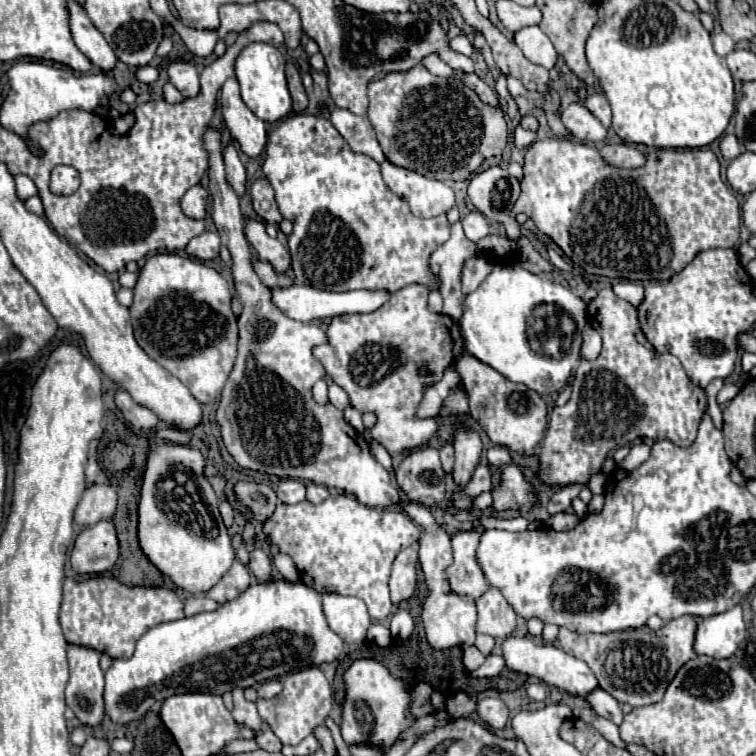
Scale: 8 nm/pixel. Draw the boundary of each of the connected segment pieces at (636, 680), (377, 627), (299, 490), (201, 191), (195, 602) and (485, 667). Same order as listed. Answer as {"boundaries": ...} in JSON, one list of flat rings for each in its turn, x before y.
{"boundaries":[[[682,616,670,620,658,632,650,630,648,626,628,628,612,634,576,634,568,628,560,628,558,646,570,656,584,660,596,674,602,690,612,694,620,704,628,702,636,708,660,702,680,666,696,656,692,648,696,624,696,616]],[[374,622,374,624,370,626,370,630,368,630,368,640,376,642,378,646,388,646,390,640,392,640,392,636,390,636,390,630,388,630,386,626]],[[288,478,288,480,280,482,276,494,278,494,278,500,284,502,284,504,298,504,306,496,306,486,300,480,290,480]],[[200,184,192,186,184,198,182,198,182,210,190,218,204,218,206,214,206,202,208,202,208,190]],[[192,596,186,600,184,604,184,610,186,610,186,616,194,616,194,614,200,614,200,612,208,612,208,610,216,610,218,604,206,596]],[[490,654,490,656,486,656,486,662,476,672,472,672,472,676,476,676,476,678,486,678,486,676,492,678,492,676,498,676,504,670,504,666,506,666,506,662,504,662,502,656]]]}

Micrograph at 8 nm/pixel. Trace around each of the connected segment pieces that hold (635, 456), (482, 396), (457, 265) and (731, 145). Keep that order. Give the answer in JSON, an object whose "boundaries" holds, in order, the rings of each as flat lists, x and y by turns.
{"boundaries":[[[634,444,632,448,630,448,630,454,624,458,624,462,622,462,622,468,624,470,634,470,634,468,638,468,644,460,648,460,648,456,650,456,650,446,648,444]],[[464,354,456,362,456,370,462,376,462,384,470,398,470,414,486,430,494,444,506,446,522,456,532,456,546,434,546,402,534,390,524,384,514,384,496,372,492,366,476,360,472,354]],[[456,222,452,224,452,236,448,238,448,242,436,248,428,258,428,266,432,268,432,274,438,276,440,280,438,290,444,298,444,314,454,320,462,316,462,304,464,304,464,294,460,290,462,268,466,260,476,254,478,254,476,242,468,240,464,236,462,224]],[[730,134,730,136,724,136,724,138,722,138,722,142,720,142,720,154,722,154,728,162,742,154,742,146,738,144,738,140,736,140,736,136,734,136,734,134]]]}

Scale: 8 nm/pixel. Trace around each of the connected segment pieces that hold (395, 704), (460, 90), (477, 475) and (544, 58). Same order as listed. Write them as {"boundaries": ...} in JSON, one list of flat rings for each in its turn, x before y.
{"boundaries":[[[356,660,348,668,344,680,346,680,346,700,340,730,346,744,372,744,388,752,396,742,398,734,414,724,414,718,410,718,406,712,410,704,410,694,404,690,402,680,394,678,376,660]],[[422,64,370,82,368,96,368,118,386,158,434,180,468,180,486,158,500,156,508,142,508,126,500,106,484,104,460,80,434,76]],[[480,464,480,466,476,468,476,472,474,472,470,484,464,488,464,494,470,496,470,498,476,498,478,492,486,492,486,490,490,490,490,486,492,486,490,468,484,466,484,464]],[[528,26,528,28,514,32,514,42,518,44,518,48,524,52,524,56,530,62,540,64,548,70,554,68,558,54,556,54,550,38,538,26]]]}

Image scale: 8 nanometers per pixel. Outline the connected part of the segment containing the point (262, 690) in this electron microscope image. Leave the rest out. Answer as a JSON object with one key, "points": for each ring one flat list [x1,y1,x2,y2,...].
{"points":[[268,680,268,682,258,686,258,696,260,698,274,698,280,692,282,692,282,682,280,680]]}

